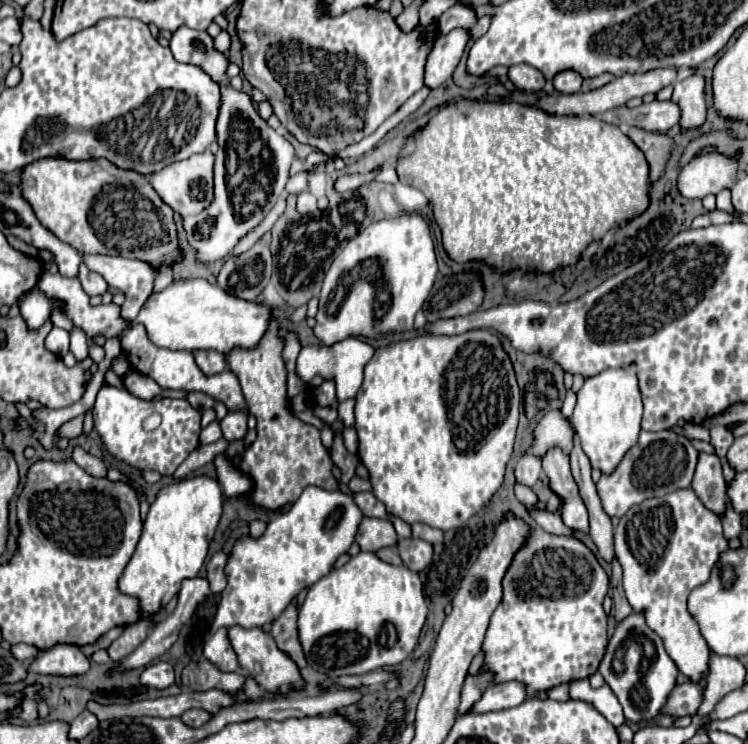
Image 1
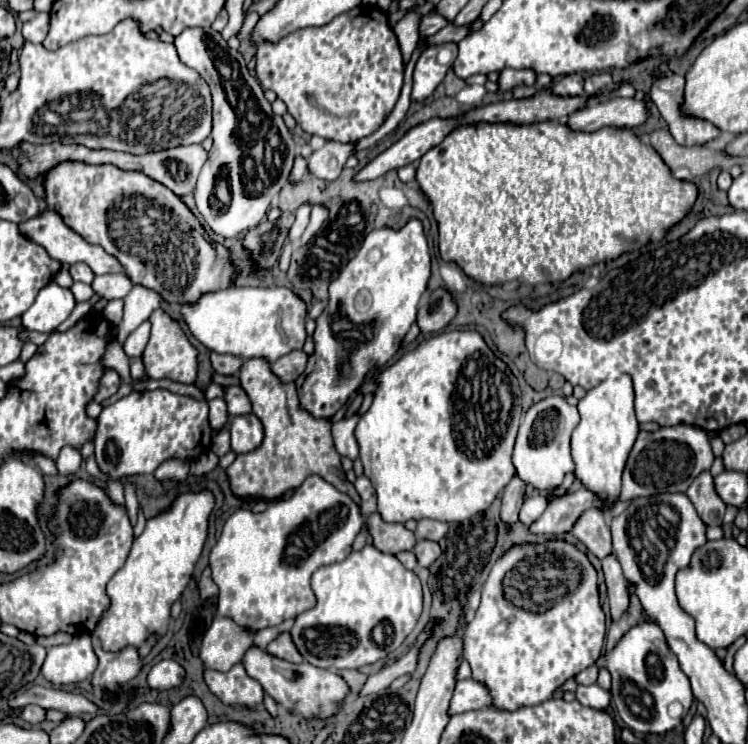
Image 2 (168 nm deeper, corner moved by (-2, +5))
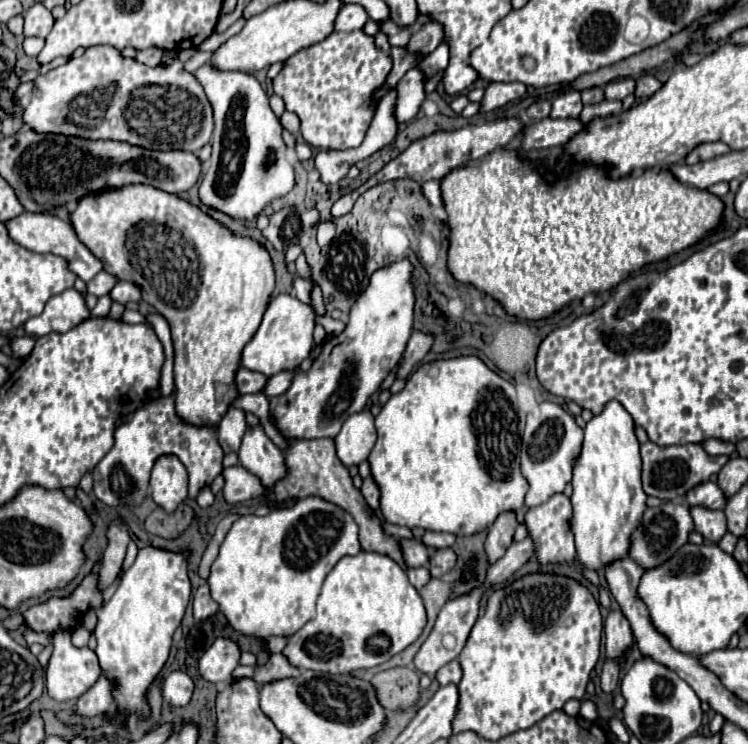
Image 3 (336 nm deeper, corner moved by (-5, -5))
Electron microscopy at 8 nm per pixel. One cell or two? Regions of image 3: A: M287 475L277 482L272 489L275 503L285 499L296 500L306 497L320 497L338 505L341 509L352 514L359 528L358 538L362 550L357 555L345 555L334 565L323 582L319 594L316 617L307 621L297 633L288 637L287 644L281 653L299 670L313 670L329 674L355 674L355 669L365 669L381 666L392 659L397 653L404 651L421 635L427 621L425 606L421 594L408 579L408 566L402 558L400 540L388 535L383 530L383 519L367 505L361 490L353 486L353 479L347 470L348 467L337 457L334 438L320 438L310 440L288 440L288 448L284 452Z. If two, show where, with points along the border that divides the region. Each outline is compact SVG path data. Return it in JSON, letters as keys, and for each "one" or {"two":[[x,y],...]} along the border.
{"A":{"two":[[362,550],[373,550],[387,554],[405,570]]}}

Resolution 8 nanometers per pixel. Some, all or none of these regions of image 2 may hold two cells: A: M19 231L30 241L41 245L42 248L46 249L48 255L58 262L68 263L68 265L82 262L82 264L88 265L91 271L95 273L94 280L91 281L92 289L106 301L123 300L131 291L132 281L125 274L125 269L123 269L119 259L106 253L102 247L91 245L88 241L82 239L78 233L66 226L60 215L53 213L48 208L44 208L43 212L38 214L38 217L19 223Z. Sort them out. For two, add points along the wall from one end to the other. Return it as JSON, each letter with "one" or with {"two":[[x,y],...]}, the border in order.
{"A":{"two":[[124,274],[115,272],[97,274],[95,276]]}}

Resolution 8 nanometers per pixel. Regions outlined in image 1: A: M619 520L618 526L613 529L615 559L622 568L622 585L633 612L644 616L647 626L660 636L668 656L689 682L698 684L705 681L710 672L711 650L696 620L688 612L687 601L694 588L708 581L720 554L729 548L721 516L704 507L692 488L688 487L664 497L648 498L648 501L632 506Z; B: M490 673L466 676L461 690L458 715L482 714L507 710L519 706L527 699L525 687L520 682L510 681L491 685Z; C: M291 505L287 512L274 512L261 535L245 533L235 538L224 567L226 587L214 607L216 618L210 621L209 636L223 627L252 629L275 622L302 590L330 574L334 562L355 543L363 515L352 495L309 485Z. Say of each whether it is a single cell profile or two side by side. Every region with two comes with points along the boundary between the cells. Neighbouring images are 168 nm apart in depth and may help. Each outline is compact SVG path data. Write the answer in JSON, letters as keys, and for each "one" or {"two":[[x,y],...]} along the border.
{"A":"one","B":{"two":[[490,685],[480,693],[480,696],[469,708],[469,712]]},"C":"one"}

